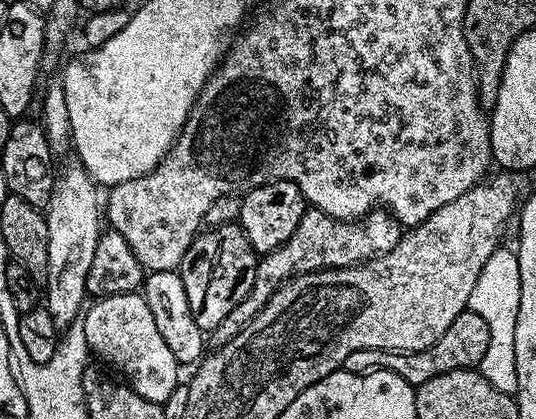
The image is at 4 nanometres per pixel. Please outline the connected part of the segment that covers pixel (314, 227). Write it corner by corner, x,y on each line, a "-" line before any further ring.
314,208
304,210
301,224
297,224
293,236
289,236
289,240
285,240
285,244
281,244
273,252
259,258
253,276
253,288
245,296
245,300
241,300
241,304
237,304
237,308
233,308
233,312
229,312
225,320
221,320
217,328
209,331
210,345
218,348
229,344
229,340
233,340
237,332
246,328
258,316
261,308
265,308
268,300
281,289
283,283
291,278
318,270
358,266
360,262
368,262
370,258
379,258
385,252
397,248
404,233
404,227
400,226
399,221
382,208
376,208
354,222
343,222
340,218
334,218

